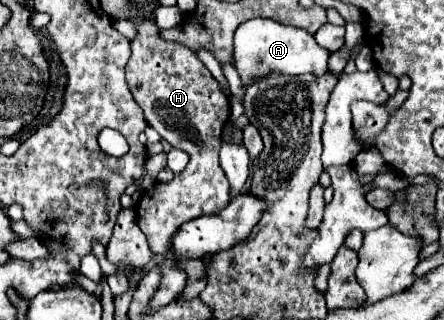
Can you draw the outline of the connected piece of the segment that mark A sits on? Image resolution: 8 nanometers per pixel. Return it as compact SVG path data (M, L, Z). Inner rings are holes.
M254 18L244 24L234 34L234 60L236 70L244 84L252 84L254 80L260 80L268 76L270 72L282 72L282 74L314 74L324 76L328 72L328 56L330 52L320 48L312 34L306 30L286 26L274 20L266 18Z

